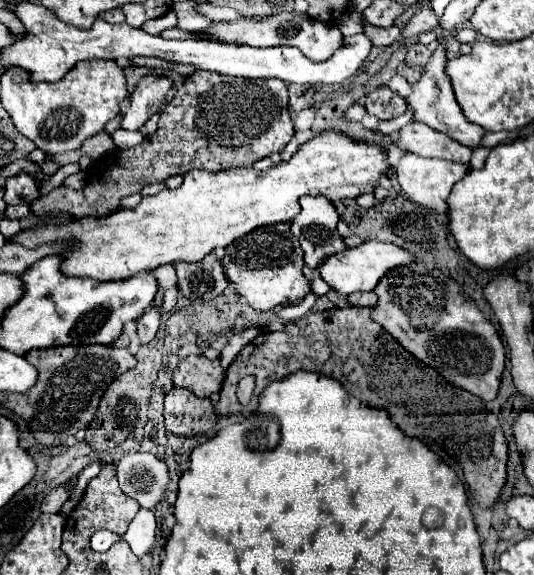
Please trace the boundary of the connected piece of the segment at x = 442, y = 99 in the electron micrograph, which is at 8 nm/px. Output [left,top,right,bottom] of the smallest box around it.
[406,40,484,148]

